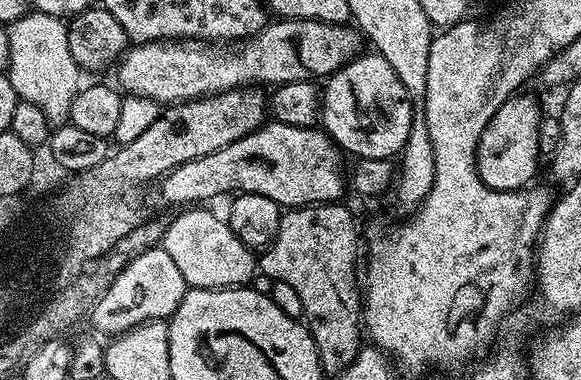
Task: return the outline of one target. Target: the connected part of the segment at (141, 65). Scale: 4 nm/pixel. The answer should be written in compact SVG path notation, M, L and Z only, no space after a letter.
M302 17L274 22L266 24L254 37L236 43L186 39L134 44L126 48L124 57L115 66L116 84L128 95L143 95L168 107L178 101L213 97L242 87L276 87L288 81L324 79L356 59L363 49L362 34L349 23L336 25Z

